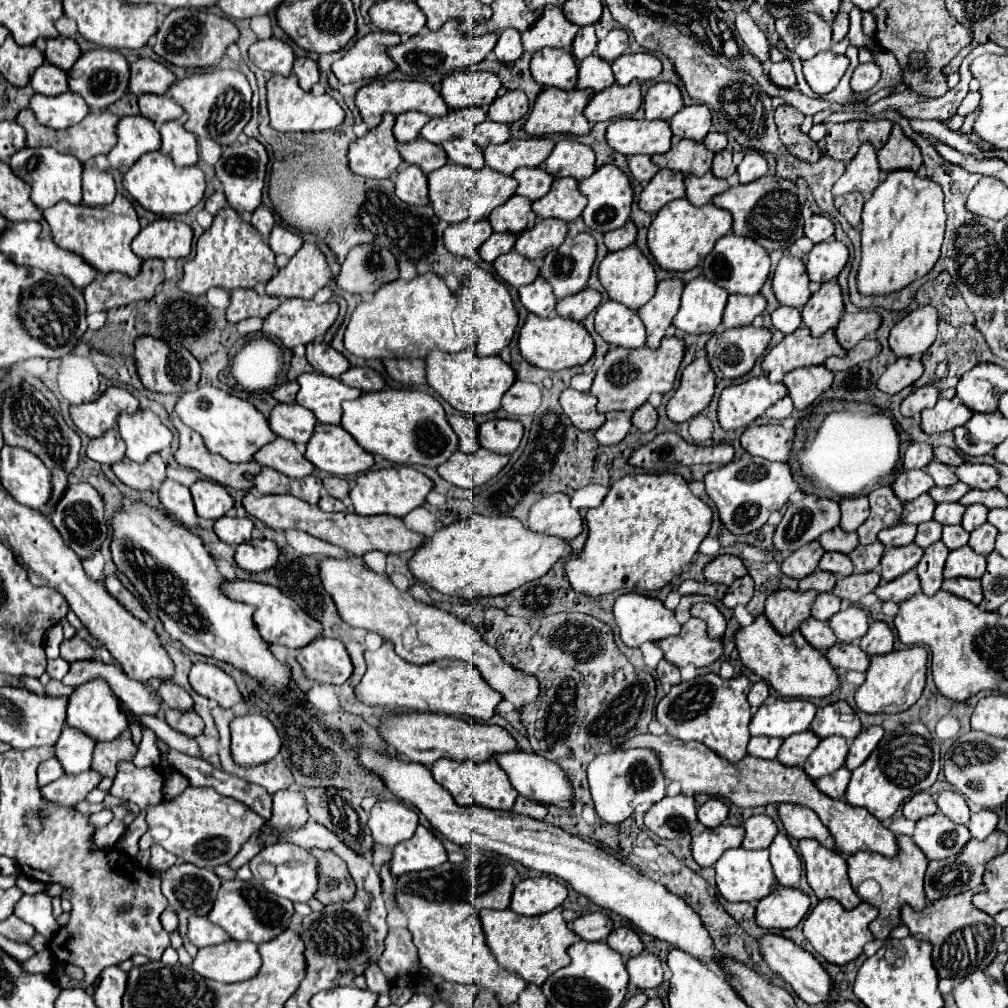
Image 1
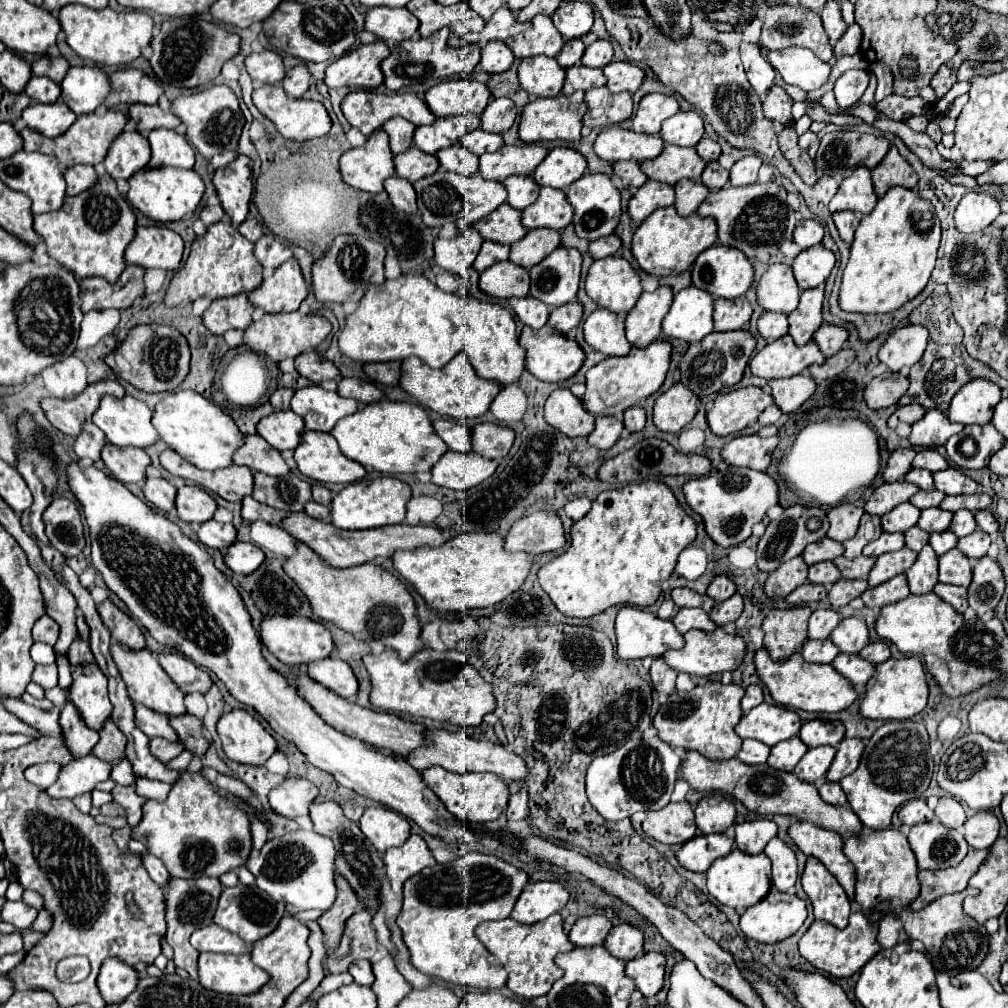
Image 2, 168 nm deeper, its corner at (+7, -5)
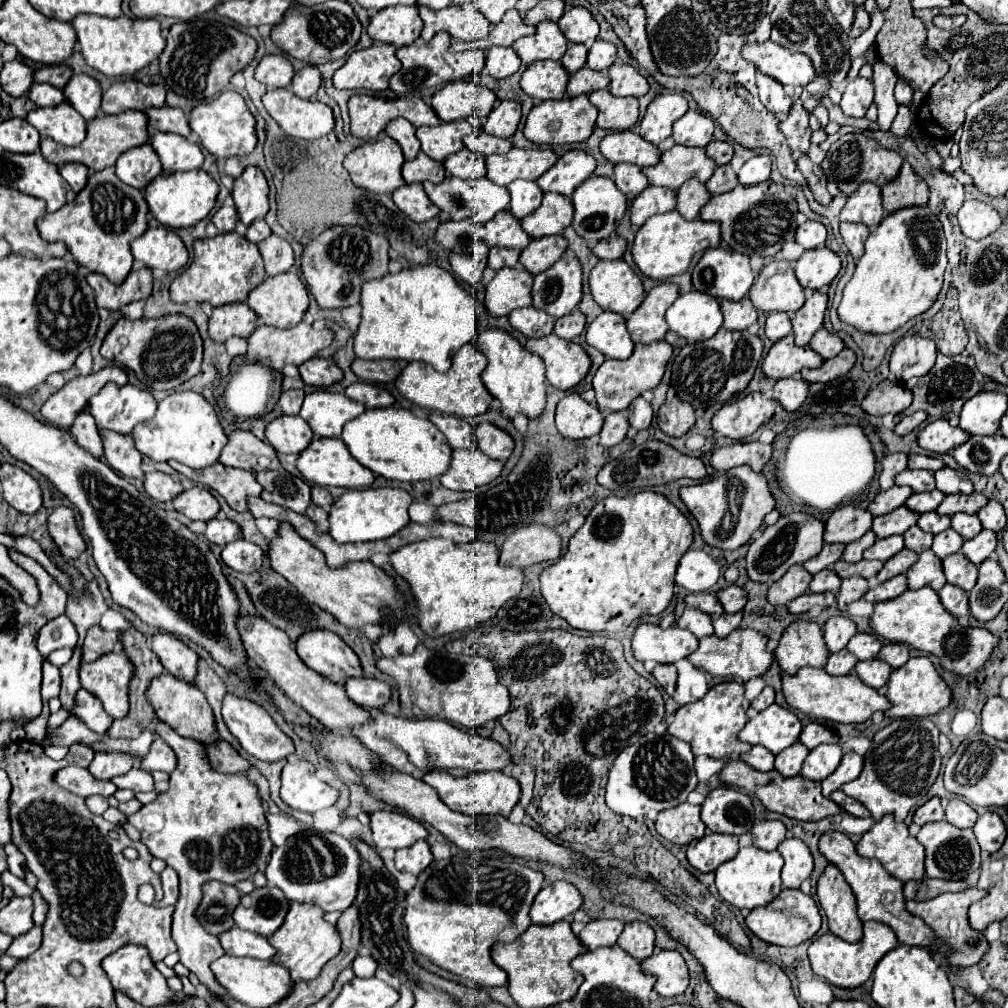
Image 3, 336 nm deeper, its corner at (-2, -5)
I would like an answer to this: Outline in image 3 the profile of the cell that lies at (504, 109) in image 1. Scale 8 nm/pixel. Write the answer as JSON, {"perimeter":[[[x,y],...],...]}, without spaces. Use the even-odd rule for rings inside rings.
{"perimeter":[[[500,101],[488,115],[484,131],[494,137],[512,137],[514,131],[518,129],[518,123],[520,123],[520,103]]]}

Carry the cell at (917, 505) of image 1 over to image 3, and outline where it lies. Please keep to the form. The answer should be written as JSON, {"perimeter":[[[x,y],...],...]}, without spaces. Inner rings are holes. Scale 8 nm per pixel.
{"perimeter":[[[898,507],[896,511],[890,511],[886,515],[880,515],[880,517],[874,517],[872,521],[872,531],[878,539],[884,539],[884,537],[890,537],[890,535],[902,535],[908,527],[916,525],[918,521],[918,513],[910,511],[908,507]]]}

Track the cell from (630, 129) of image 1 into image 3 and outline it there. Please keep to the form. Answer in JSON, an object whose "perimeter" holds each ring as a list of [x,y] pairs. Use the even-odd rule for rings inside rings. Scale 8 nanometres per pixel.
{"perimeter":[[[634,131],[608,133],[600,143],[600,153],[610,163],[632,163],[638,167],[652,167],[660,161],[660,149]]]}

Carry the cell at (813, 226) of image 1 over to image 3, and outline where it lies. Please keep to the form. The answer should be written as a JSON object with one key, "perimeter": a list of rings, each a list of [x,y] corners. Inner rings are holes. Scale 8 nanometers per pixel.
{"perimeter":[[[806,221],[796,229],[796,243],[800,243],[804,249],[816,249],[822,247],[826,241],[826,227],[820,221]]]}

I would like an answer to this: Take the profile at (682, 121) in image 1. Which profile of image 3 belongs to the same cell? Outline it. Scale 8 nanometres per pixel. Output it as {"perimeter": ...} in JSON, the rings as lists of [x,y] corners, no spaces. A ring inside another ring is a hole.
{"perimeter":[[[688,111],[680,121],[674,123],[674,141],[678,145],[688,145],[688,147],[706,147],[712,141],[712,131],[714,123],[708,115],[700,111]]]}

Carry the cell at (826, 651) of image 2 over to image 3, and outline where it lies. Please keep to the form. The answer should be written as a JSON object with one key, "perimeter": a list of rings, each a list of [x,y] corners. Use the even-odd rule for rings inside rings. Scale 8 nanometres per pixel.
{"perimeter":[[[842,649],[840,653],[834,653],[834,655],[828,657],[826,671],[828,671],[830,675],[836,675],[836,677],[848,675],[848,673],[852,673],[852,669],[856,667],[856,663],[858,663],[858,659],[856,659],[848,649]]]}

